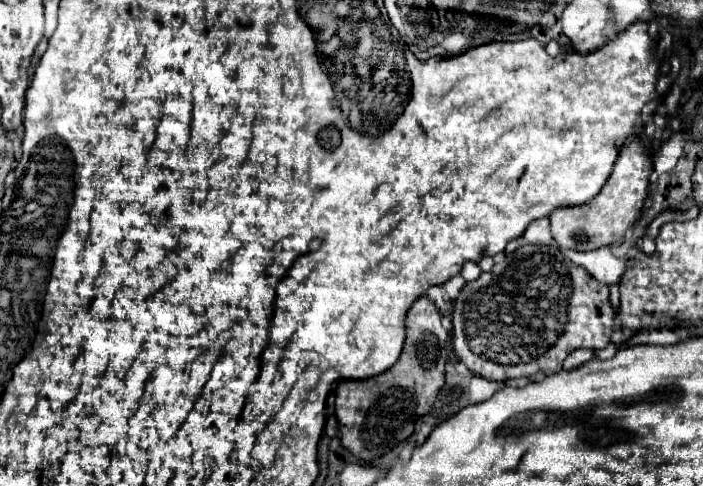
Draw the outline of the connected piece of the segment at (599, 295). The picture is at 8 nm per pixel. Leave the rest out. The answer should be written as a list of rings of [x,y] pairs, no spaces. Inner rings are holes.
[[[537,244],[521,246],[507,254],[507,262],[493,266],[493,284],[475,288],[465,284],[453,306],[453,348],[455,356],[477,376],[505,382],[509,378],[533,376],[537,372],[559,372],[569,352],[577,348],[601,350],[609,344],[615,328],[615,308],[609,300],[609,288],[597,282],[587,270],[573,264],[557,248]]]

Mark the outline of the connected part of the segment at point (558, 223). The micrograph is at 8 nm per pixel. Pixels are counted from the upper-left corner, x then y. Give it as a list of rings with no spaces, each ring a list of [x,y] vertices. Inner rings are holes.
[[[637,136],[621,148],[621,154],[615,162],[615,170],[611,172],[603,190],[591,202],[573,208],[559,208],[555,210],[555,214],[549,216],[555,242],[561,248],[571,248],[579,252],[615,244],[625,234],[629,224],[639,216],[639,210],[649,190],[649,174],[651,158],[645,154],[645,144]]]

